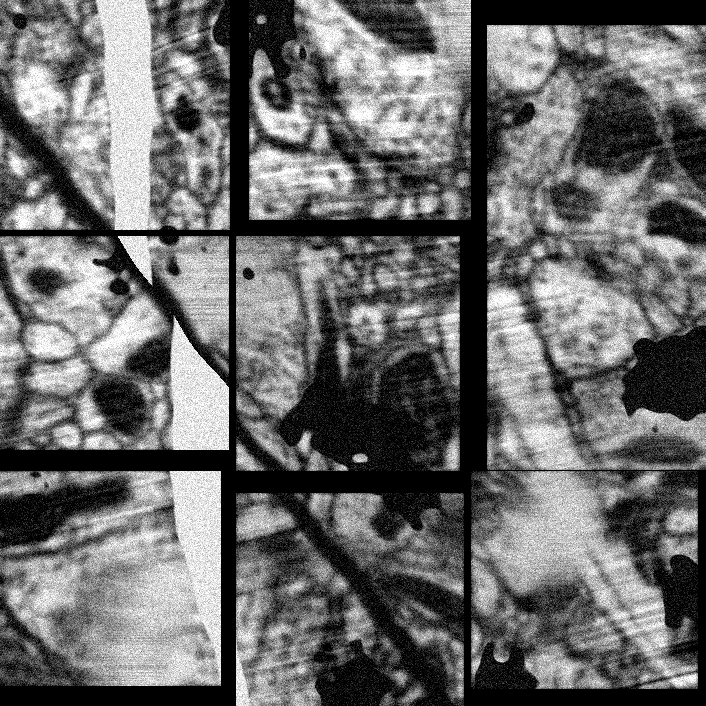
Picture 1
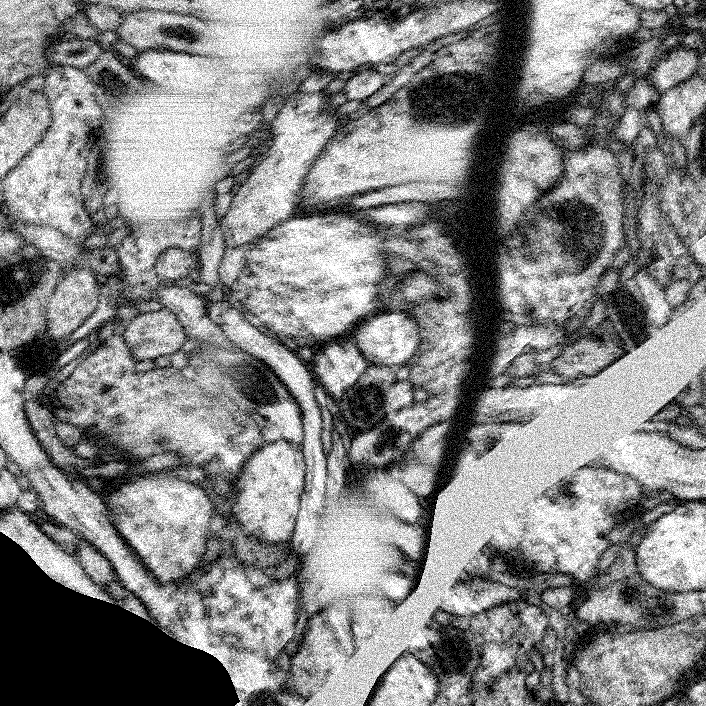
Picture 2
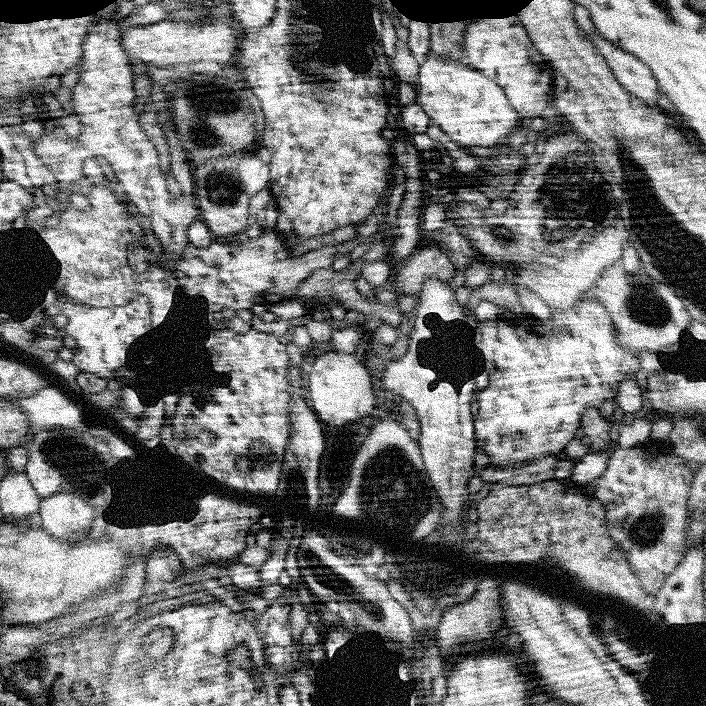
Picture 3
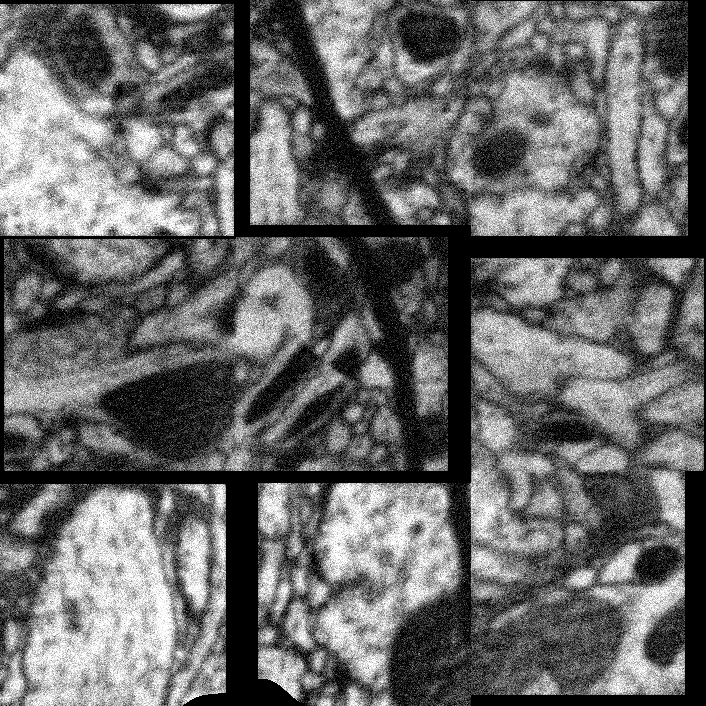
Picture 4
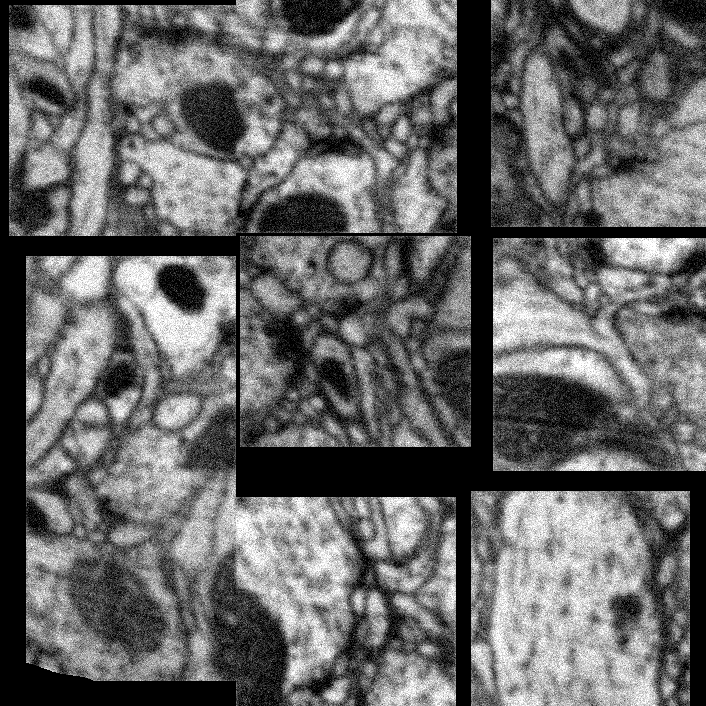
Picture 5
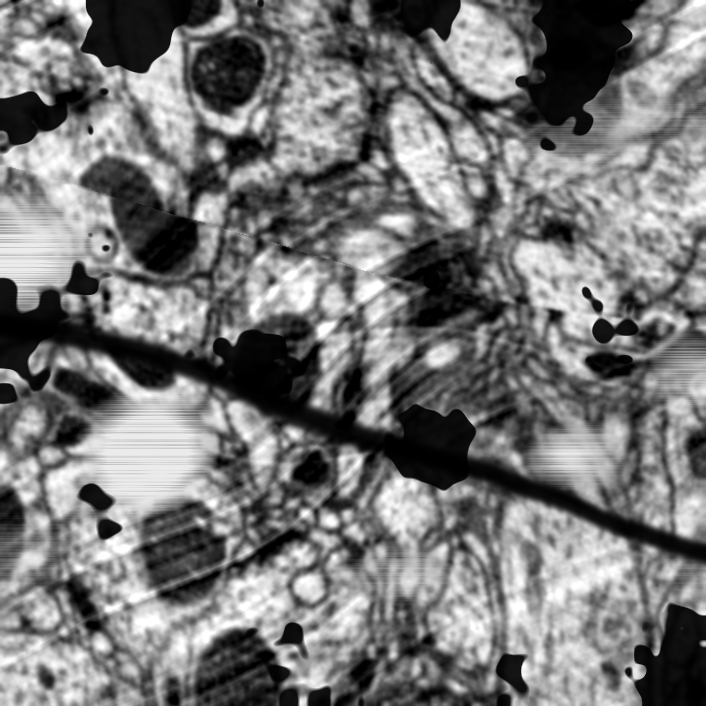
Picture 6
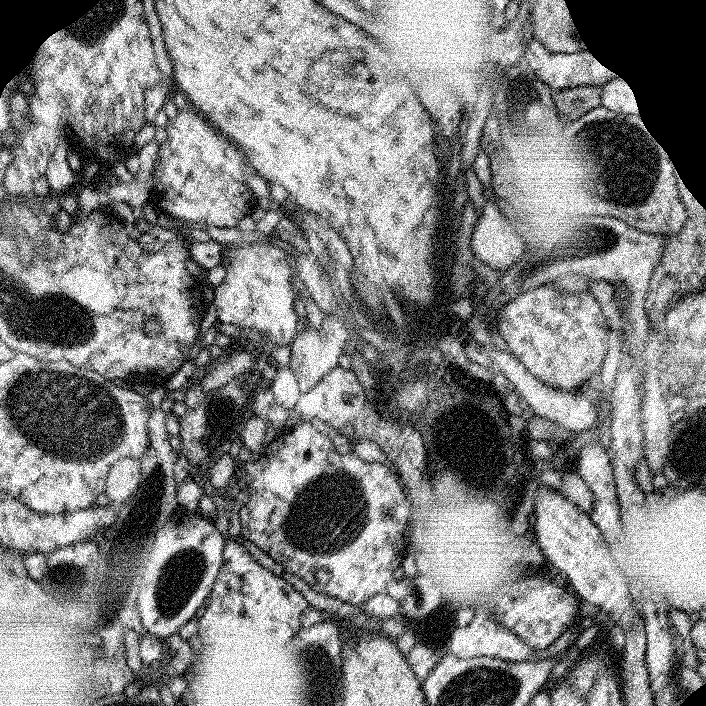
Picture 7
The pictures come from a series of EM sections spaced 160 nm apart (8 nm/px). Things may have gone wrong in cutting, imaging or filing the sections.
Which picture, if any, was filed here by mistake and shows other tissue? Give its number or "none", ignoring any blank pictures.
2

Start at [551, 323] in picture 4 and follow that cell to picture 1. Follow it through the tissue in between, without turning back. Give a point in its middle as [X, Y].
[66, 279]

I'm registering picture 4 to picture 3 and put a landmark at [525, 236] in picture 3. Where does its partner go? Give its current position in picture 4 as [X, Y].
[129, 104]

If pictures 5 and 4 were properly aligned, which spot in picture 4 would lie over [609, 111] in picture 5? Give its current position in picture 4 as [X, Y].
[158, 113]

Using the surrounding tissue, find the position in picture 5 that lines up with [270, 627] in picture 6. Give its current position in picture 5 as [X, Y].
[273, 572]

